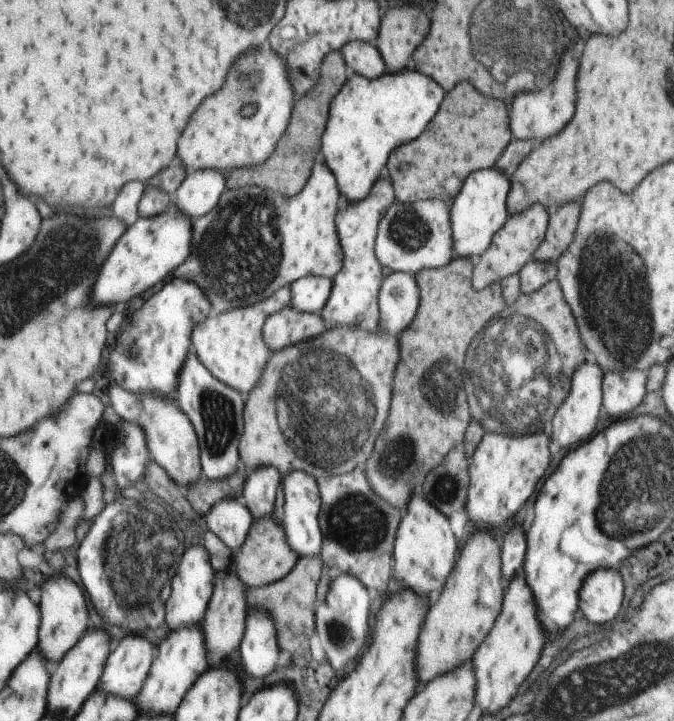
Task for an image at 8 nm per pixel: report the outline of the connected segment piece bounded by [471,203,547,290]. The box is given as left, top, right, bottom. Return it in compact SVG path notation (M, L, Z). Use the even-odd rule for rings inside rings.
M534 203L525 211L510 215L502 228L499 228L499 231L491 238L487 251L474 260L471 285L475 290L482 290L489 287L491 283L497 283L511 274L518 273L525 262L531 258L531 254L541 246L545 226L547 226L547 214L543 210L543 204Z

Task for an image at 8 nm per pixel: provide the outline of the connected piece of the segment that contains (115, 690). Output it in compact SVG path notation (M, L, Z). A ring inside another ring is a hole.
M142 634L123 638L107 659L98 690L135 701L147 682L157 650Z

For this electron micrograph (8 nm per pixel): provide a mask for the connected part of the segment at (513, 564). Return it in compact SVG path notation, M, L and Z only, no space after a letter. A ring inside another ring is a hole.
M513 528L511 532L505 534L503 544L500 544L502 555L499 560L502 561L502 574L504 584L522 574L523 560L525 560L525 531L521 532L521 528Z

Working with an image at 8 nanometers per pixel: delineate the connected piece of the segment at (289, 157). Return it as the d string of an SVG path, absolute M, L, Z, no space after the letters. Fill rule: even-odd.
M333 50L327 54L327 64L323 64L323 80L318 80L314 88L305 92L303 96L297 98L294 112L291 115L289 126L285 134L277 142L274 152L271 152L269 159L263 164L251 166L251 168L235 168L229 170L224 175L228 180L227 188L239 188L245 184L247 186L259 186L271 192L279 192L283 196L295 196L306 186L307 179L310 178L309 172L313 167L313 160L322 147L321 132L325 132L326 123L329 122L330 102L343 88L345 80L353 72L347 66L346 60L343 60L340 50Z

